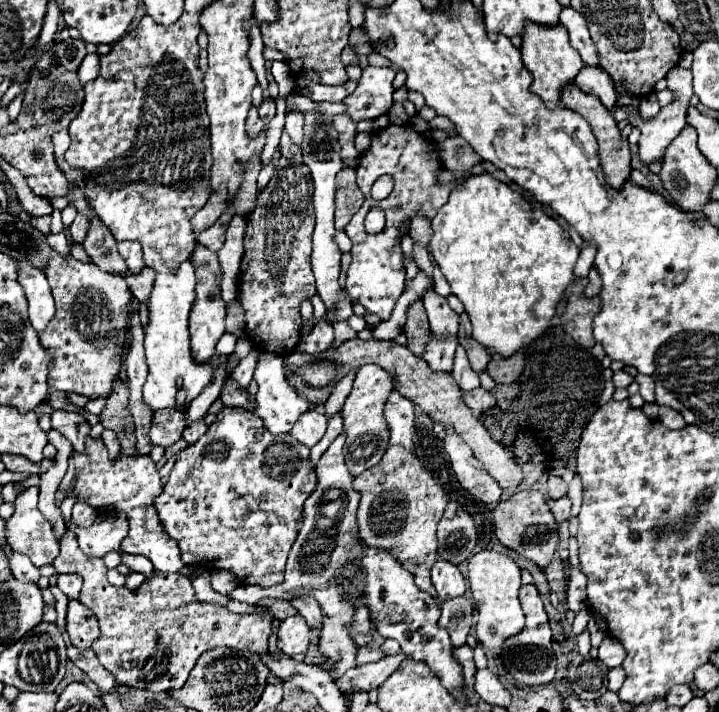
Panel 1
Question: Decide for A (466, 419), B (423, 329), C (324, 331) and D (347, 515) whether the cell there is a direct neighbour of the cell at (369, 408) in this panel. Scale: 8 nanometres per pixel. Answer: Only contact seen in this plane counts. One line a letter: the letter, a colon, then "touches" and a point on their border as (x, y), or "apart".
A: touches (355, 374)
B: apart
C: apart
D: touches (344, 455)

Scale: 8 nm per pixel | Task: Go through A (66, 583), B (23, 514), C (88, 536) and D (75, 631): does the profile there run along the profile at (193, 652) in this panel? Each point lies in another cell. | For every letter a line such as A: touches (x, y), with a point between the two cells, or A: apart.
A: touches (79, 575)
B: touches (57, 554)
C: touches (81, 549)
D: touches (95, 617)

